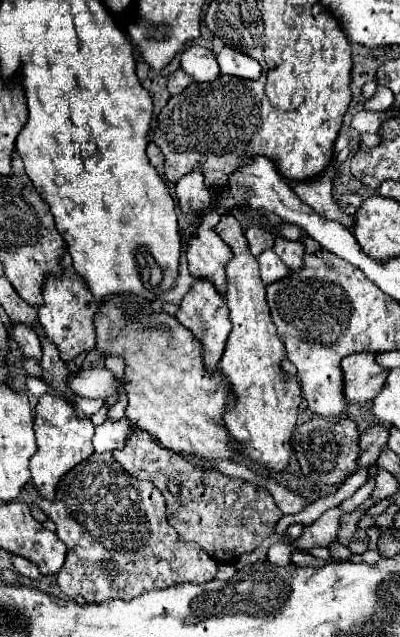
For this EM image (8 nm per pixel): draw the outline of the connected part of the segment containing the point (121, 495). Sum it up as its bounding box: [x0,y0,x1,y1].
[26,451,218,603]

